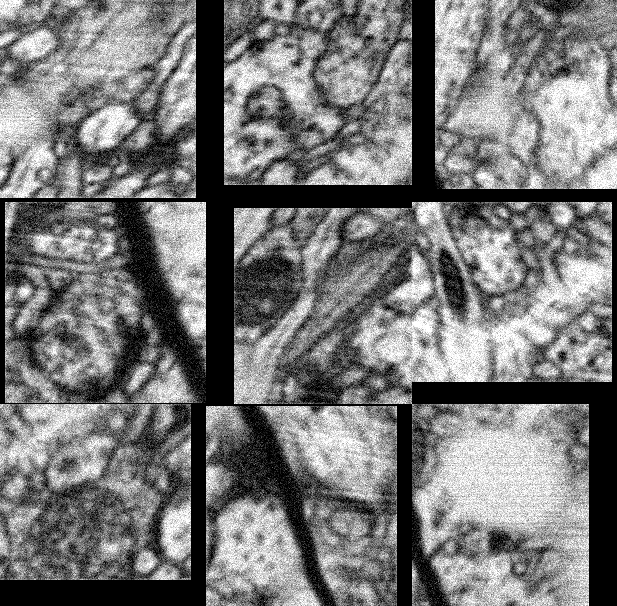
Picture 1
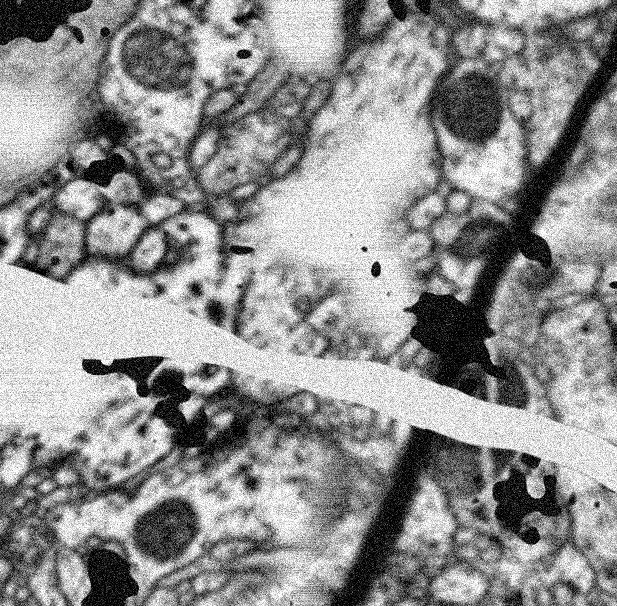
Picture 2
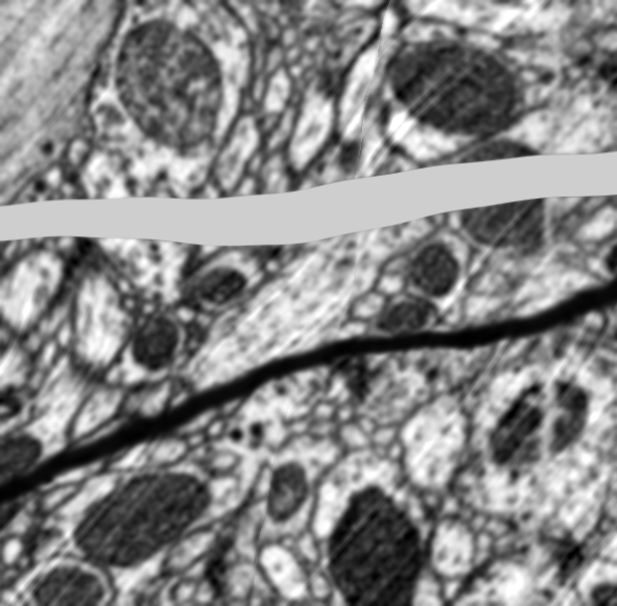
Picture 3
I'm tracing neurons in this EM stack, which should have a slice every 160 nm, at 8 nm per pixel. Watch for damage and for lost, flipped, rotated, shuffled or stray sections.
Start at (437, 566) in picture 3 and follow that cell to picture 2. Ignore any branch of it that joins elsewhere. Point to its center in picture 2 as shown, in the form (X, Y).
(454, 586)

